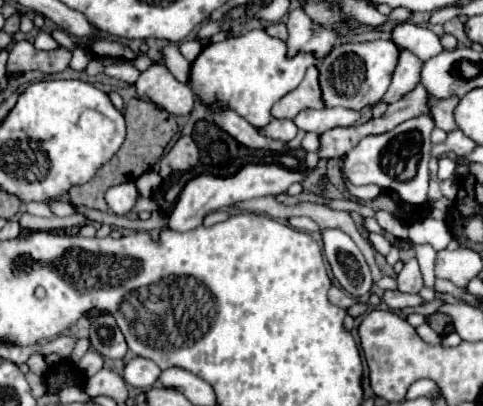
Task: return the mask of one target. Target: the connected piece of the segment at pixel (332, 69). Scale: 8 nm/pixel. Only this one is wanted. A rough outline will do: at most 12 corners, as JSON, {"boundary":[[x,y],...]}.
{"boundary":[[346,42],[318,64],[326,106],[360,110],[390,86],[394,42]]}

